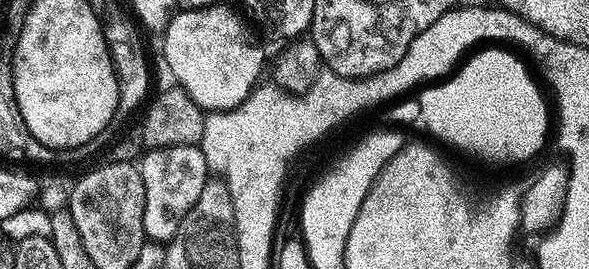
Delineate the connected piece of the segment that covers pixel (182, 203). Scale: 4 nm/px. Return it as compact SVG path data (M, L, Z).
M197 145L169 146L148 150L140 162L146 189L146 209L144 211L144 229L146 236L157 243L171 240L180 226L181 219L192 209L201 190L209 180L207 160Z

